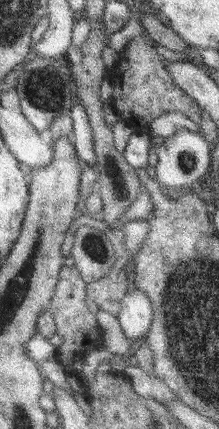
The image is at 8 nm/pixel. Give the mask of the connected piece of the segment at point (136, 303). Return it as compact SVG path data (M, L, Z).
M130 289L122 302L120 324L133 342L138 338L149 339L155 318L154 306L143 289Z

